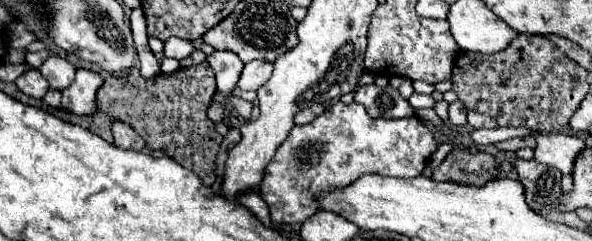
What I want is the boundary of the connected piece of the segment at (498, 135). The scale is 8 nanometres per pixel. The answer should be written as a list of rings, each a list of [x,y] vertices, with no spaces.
[[[482,128],[482,130],[472,130],[470,138],[474,140],[474,144],[488,146],[488,144],[496,144],[514,136],[526,136],[526,134],[534,134],[534,132],[528,132],[526,128],[494,128],[494,130]]]

